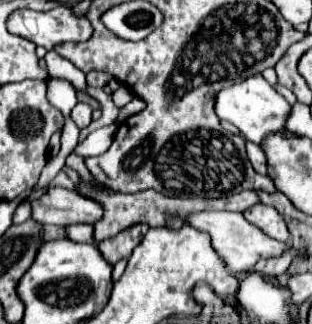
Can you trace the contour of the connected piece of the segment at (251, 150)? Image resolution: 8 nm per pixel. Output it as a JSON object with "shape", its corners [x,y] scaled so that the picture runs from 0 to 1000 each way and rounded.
{"shape":[[[792,438],[792,481],[798,481],[798,494],[804,494],[804,506],[811,506],[817,531],[849,543],[849,537],[856,537],[856,494],[849,494],[849,469],[843,469],[824,444]]]}

